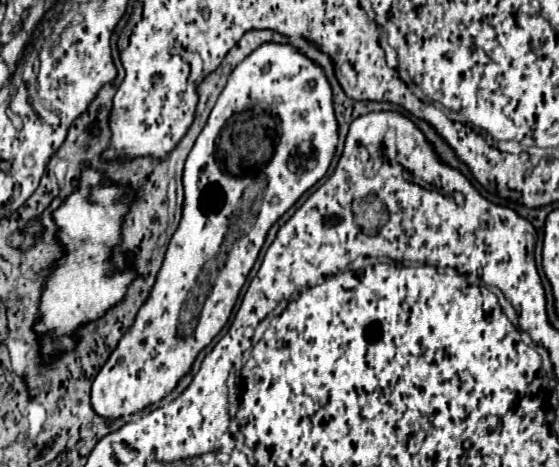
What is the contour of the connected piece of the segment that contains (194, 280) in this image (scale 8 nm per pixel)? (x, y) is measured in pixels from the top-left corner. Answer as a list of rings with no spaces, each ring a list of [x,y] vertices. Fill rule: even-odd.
[[[262,43],[238,63],[186,159],[182,221],[168,245],[154,289],[132,329],[94,379],[92,409],[100,417],[114,421],[140,413],[160,403],[190,373],[198,353],[228,323],[266,233],[326,175],[336,145],[334,95],[320,65],[290,43]],[[260,101],[274,115],[264,111]],[[216,135],[220,135],[218,145]],[[216,161],[226,171],[220,171]]]

